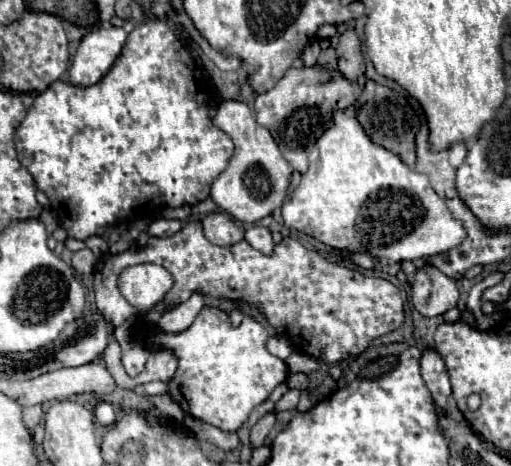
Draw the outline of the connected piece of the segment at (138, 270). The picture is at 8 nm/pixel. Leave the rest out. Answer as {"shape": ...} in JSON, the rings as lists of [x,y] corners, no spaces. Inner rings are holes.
{"shape":[[[135,264],[131,268],[125,268],[119,276],[121,294],[143,314],[149,312],[149,308],[153,308],[171,286],[171,274],[157,264]]]}

